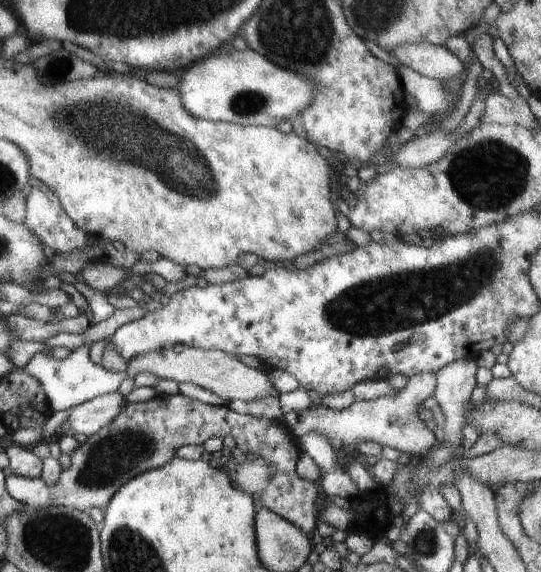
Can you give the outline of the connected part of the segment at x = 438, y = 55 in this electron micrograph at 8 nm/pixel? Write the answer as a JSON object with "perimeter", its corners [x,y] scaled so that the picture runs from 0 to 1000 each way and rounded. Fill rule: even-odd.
{"perimeter":[[[789,75],[738,79],[721,93],[738,107],[739,115],[756,117],[799,138],[830,142],[848,135],[860,122],[860,114],[821,80]]]}

